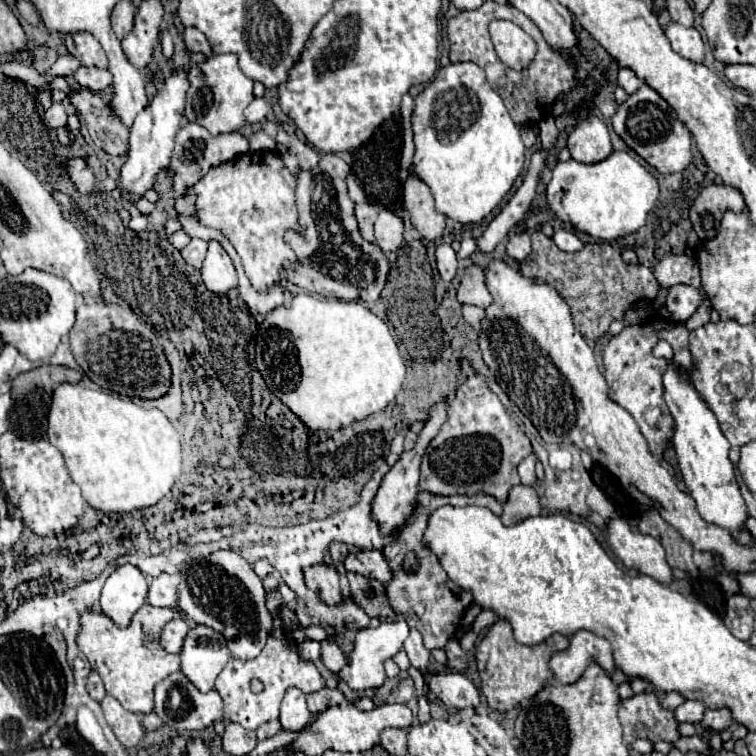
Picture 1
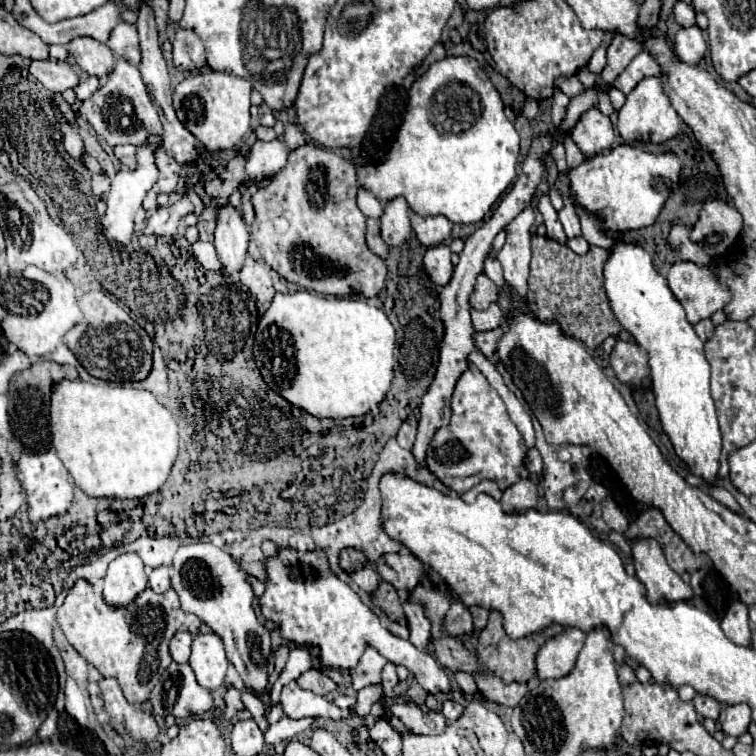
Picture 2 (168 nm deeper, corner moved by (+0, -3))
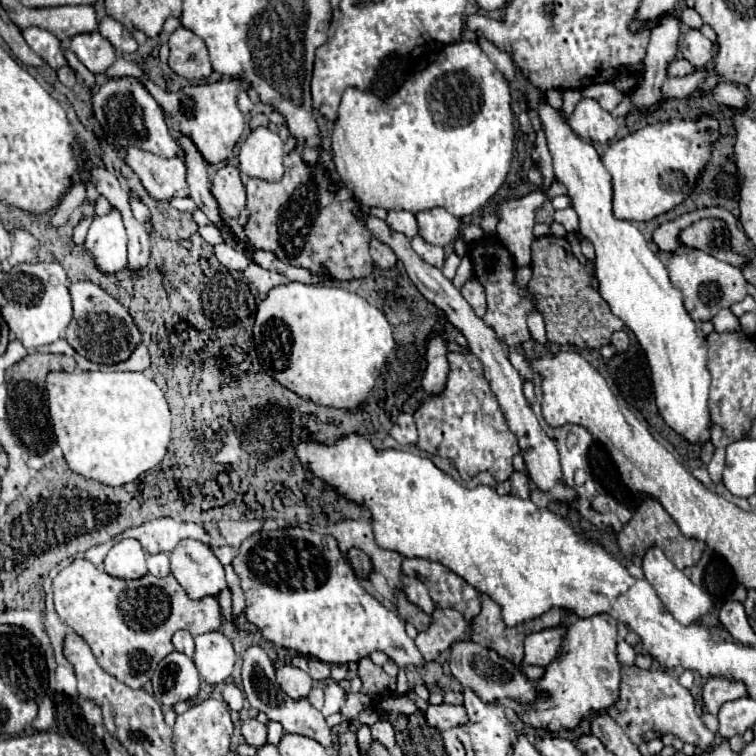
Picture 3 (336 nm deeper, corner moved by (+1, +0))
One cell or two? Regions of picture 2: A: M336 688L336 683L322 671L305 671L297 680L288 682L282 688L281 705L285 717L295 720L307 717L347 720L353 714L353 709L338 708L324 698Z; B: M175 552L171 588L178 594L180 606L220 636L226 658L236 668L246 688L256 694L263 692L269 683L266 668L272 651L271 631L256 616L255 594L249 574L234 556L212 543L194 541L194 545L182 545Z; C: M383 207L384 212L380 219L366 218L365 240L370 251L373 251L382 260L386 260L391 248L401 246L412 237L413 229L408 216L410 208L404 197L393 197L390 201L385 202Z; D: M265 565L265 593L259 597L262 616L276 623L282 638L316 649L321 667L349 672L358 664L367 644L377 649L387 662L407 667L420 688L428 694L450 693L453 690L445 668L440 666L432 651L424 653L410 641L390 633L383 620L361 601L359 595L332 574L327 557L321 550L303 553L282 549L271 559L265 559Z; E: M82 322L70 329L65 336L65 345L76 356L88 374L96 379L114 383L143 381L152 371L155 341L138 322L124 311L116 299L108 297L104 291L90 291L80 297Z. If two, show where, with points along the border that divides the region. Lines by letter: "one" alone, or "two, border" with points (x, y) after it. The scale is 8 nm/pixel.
A: two, border (296, 680), (295, 682), (300, 687), (311, 690), (323, 698)
B: one
C: two, border (379, 219), (381, 238), (390, 248)
D: one
E: one

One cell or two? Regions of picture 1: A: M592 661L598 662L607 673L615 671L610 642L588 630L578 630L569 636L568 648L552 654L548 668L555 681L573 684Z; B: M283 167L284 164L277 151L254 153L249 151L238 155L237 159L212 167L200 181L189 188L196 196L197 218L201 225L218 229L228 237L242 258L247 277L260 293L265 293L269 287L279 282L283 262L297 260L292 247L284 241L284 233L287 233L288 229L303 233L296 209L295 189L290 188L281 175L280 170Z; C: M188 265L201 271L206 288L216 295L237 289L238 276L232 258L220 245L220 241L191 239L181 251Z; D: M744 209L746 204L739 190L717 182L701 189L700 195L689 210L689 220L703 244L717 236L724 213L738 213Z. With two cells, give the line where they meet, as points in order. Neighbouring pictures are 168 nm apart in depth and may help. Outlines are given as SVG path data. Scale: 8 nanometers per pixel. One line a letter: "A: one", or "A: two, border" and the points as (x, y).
A: one
B: one
C: two, border (209, 241), (204, 256), (201, 270)
D: one

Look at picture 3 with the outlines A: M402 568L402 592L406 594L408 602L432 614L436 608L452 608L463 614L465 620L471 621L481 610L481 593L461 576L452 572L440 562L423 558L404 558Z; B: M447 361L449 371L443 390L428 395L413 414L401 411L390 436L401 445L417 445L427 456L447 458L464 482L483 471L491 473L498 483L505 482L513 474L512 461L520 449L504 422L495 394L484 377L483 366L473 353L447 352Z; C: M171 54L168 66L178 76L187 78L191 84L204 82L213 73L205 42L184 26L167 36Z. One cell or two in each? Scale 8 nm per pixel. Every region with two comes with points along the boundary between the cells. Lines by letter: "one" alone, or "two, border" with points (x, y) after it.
A: two, border (402, 574), (406, 573), (418, 577), (427, 587), (431, 601), (436, 607)
B: two, border (412, 414), (417, 432), (416, 444)
C: one

